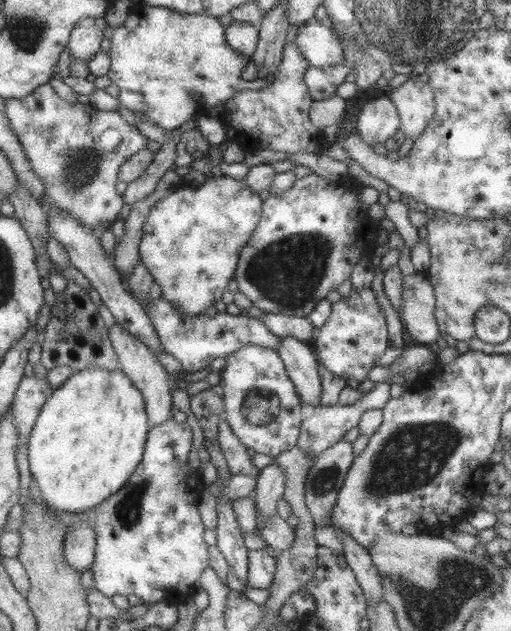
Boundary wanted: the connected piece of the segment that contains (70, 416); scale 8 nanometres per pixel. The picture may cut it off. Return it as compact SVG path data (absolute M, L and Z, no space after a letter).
M88 367L80 370L48 399L27 444L27 461L33 485L42 500L65 516L94 509L126 487L144 459L152 428L144 395L122 369L109 371L104 367Z

